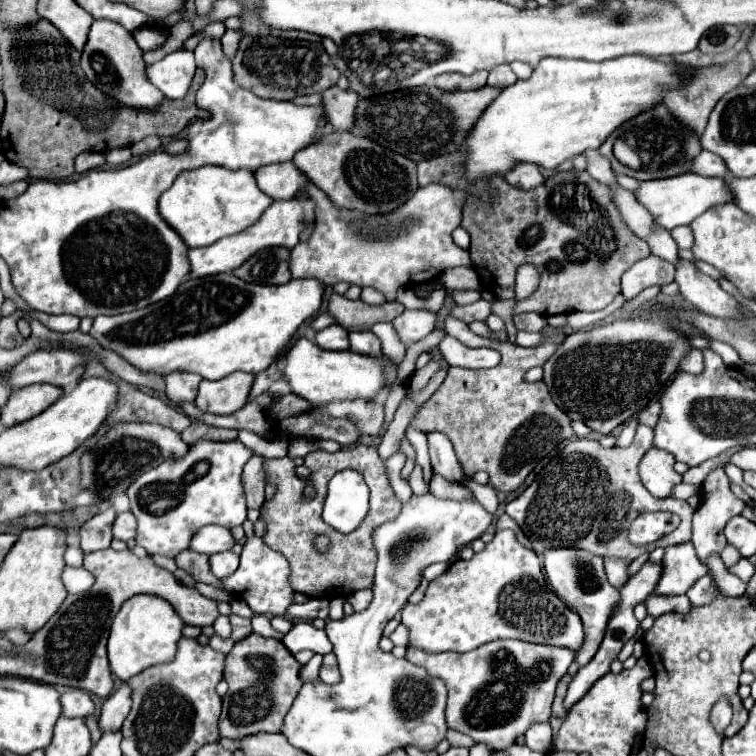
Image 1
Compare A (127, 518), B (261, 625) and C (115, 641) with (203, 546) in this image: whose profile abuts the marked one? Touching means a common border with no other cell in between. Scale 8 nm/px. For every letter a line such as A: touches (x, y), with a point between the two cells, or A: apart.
A: apart
B: apart
C: apart

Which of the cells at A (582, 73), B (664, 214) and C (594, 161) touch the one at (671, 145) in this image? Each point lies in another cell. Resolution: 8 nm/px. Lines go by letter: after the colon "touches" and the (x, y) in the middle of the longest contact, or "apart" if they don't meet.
A: touches (628, 120)
B: touches (665, 177)
C: touches (607, 159)

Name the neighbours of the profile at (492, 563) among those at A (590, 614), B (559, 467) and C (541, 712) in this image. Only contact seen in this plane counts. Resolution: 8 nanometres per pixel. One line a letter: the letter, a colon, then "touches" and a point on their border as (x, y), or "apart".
A: touches (564, 603)
B: touches (536, 552)
C: touches (493, 640)

